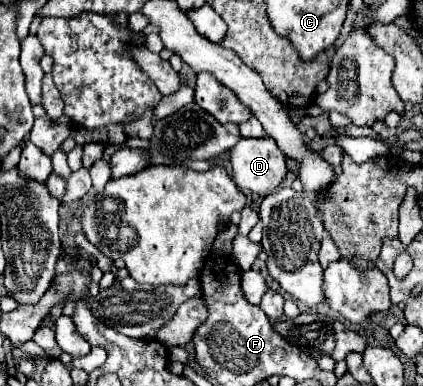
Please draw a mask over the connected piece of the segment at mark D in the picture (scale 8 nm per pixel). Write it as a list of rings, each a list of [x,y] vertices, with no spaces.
[[[271,137],[239,139],[229,151],[233,165],[233,181],[241,189],[267,195],[275,191],[287,175],[283,151]]]

